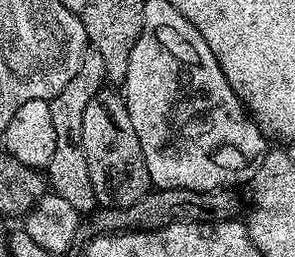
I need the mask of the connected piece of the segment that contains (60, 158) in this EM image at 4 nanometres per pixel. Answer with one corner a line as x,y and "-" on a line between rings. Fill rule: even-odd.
85,50
82,65
78,65
78,73
66,81
64,88
50,101
50,117
54,120
54,157
50,157
46,168
46,179
51,190
58,197
74,205
81,213
91,213
98,204
94,197
94,185
90,185
90,169
86,169
86,153
82,149
82,113
86,113
86,105
106,83
106,64
96,51

